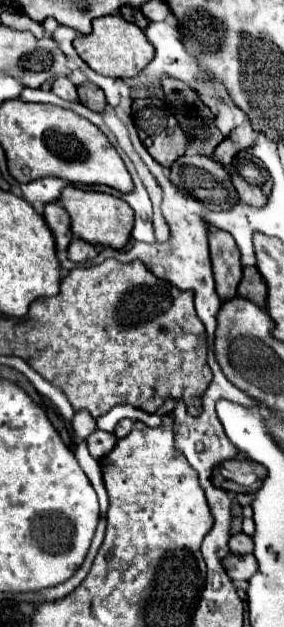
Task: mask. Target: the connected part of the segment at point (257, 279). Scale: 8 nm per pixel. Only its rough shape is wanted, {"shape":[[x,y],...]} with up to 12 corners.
{"shape":[[246,267],[238,297],[266,307],[266,283],[256,267]]}

